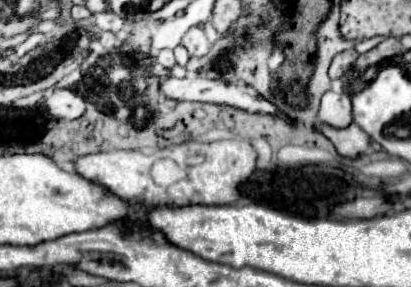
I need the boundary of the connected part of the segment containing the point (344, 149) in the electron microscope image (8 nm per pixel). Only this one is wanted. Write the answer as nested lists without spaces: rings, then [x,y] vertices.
[[[356,123],[346,129],[334,129],[328,125],[318,125],[318,129],[336,145],[338,153],[344,157],[358,157],[370,147],[370,137]]]

